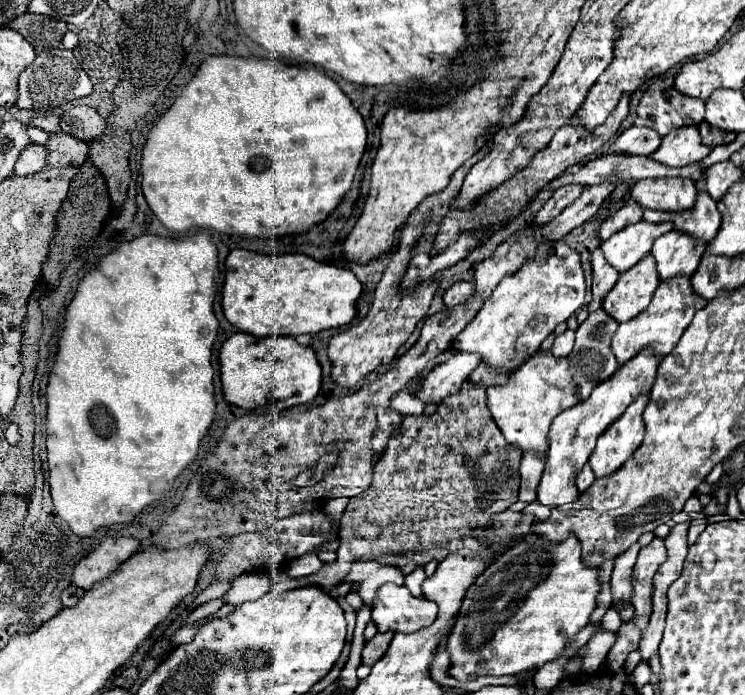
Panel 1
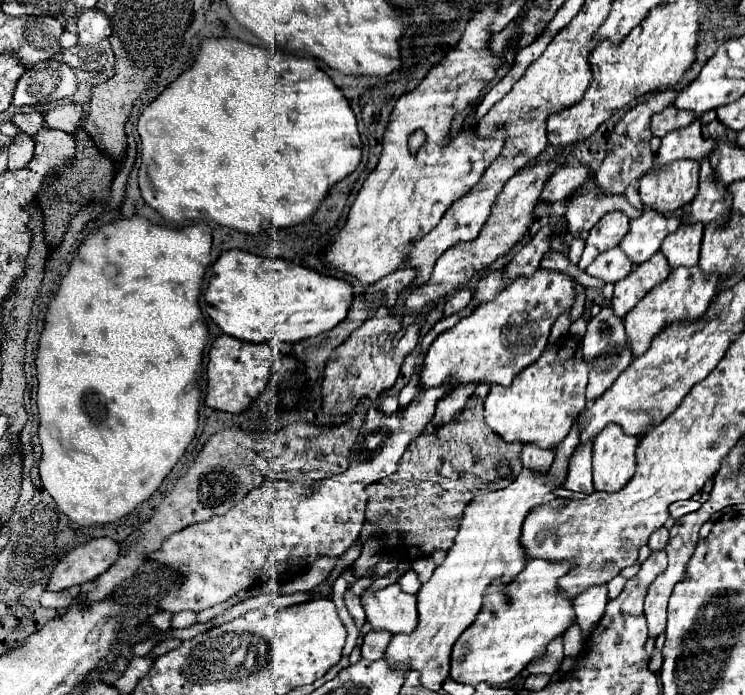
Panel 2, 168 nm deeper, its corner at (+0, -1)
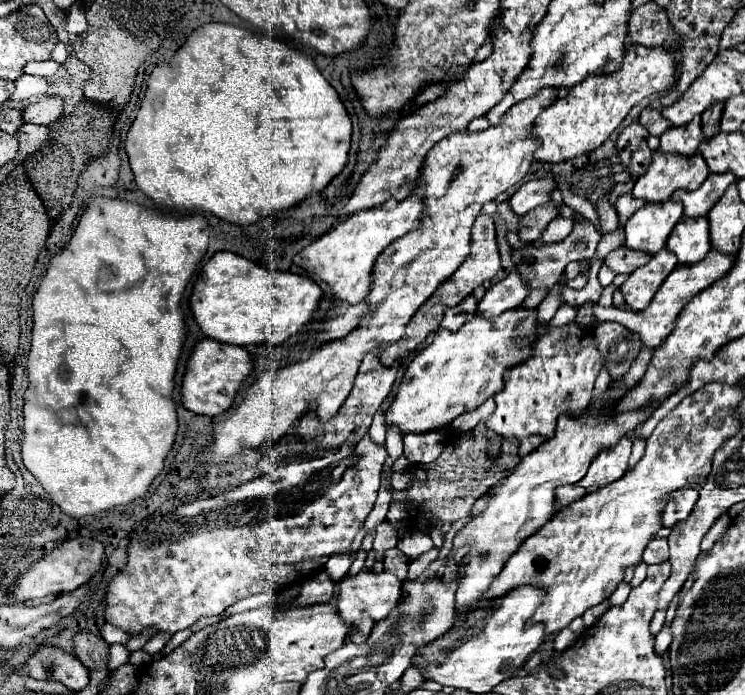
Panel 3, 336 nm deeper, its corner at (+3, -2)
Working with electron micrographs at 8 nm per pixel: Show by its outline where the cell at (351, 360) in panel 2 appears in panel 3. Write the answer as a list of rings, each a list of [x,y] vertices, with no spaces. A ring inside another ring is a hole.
[[[368,355],[362,361],[362,365],[360,365],[360,371],[356,375],[356,381],[354,381],[354,387],[350,391],[350,397],[342,403],[342,409],[338,409],[336,417],[332,421],[328,421],[328,423],[322,423],[314,415],[304,415],[302,421],[296,427],[296,435],[300,439],[312,439],[316,443],[314,451],[320,451],[320,453],[322,451],[340,449],[344,443],[358,443],[368,433],[374,413],[380,409],[382,401],[392,391],[392,383],[394,383],[396,371],[398,371],[398,363],[392,365],[392,367],[384,367],[378,361],[376,355]]]

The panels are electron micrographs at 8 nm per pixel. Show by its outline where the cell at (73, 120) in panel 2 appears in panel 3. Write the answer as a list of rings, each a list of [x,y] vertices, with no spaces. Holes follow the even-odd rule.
[[[44,97],[36,103],[30,103],[22,111],[22,119],[36,125],[50,125],[62,115],[62,99],[60,97]]]

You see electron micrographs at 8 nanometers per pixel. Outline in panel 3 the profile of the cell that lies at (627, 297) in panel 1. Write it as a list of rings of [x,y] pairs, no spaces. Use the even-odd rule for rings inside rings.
[[[668,249],[658,251],[646,265],[638,267],[630,279],[620,287],[620,291],[626,297],[626,305],[632,311],[642,311],[650,305],[656,289],[662,285],[662,281],[674,271],[678,265],[678,259]]]

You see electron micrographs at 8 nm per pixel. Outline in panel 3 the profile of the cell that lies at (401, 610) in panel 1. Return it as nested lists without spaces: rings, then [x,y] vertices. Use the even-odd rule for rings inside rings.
[[[362,569],[360,573],[356,575],[346,575],[342,581],[340,581],[340,593],[338,593],[338,613],[340,617],[352,625],[354,619],[362,613],[368,613],[374,621],[380,621],[384,619],[396,605],[398,601],[402,599],[402,581],[388,573],[388,571],[382,571],[382,573],[374,573],[372,569]]]

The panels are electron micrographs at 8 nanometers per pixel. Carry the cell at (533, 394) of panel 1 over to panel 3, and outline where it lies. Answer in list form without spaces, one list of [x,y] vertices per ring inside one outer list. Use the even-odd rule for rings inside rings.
[[[576,323],[546,329],[542,337],[538,337],[538,345],[534,345],[534,357],[506,373],[504,389],[494,397],[496,411],[486,421],[486,427],[506,439],[524,439],[528,435],[550,439],[560,413],[582,413],[588,407],[600,367],[602,357],[592,329]]]

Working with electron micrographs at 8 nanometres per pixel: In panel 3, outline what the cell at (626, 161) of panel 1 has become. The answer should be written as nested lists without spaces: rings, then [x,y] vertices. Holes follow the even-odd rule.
[[[544,177],[544,179],[532,179],[528,183],[524,183],[512,197],[510,197],[510,207],[512,211],[522,217],[526,215],[530,209],[546,203],[552,197],[552,191],[556,187],[556,181],[552,177]]]

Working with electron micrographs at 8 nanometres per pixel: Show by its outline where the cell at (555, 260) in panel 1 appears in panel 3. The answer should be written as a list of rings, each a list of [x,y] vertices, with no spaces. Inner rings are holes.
[[[510,309],[502,313],[500,317],[484,319],[482,315],[472,317],[468,323],[464,323],[456,333],[450,333],[446,329],[438,329],[434,341],[420,351],[410,367],[406,367],[402,385],[392,401],[392,405],[386,411],[386,427],[396,427],[400,435],[408,433],[428,433],[438,431],[446,425],[450,425],[460,413],[478,409],[488,397],[494,397],[502,389],[502,375],[506,369],[520,365],[522,361],[532,357],[532,343],[536,341],[540,329],[536,323],[536,309]]]

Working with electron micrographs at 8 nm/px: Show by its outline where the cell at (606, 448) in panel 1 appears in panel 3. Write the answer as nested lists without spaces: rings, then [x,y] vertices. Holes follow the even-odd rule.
[[[622,437],[618,445],[600,451],[592,461],[588,473],[578,481],[578,485],[588,489],[588,487],[604,487],[608,483],[618,481],[628,469],[630,449],[632,441],[628,437]]]

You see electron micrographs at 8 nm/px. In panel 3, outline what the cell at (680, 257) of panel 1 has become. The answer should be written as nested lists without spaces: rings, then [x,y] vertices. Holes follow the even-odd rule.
[[[682,215],[676,227],[672,229],[666,249],[676,253],[678,263],[692,265],[706,257],[710,251],[710,225],[708,217],[686,217]]]

